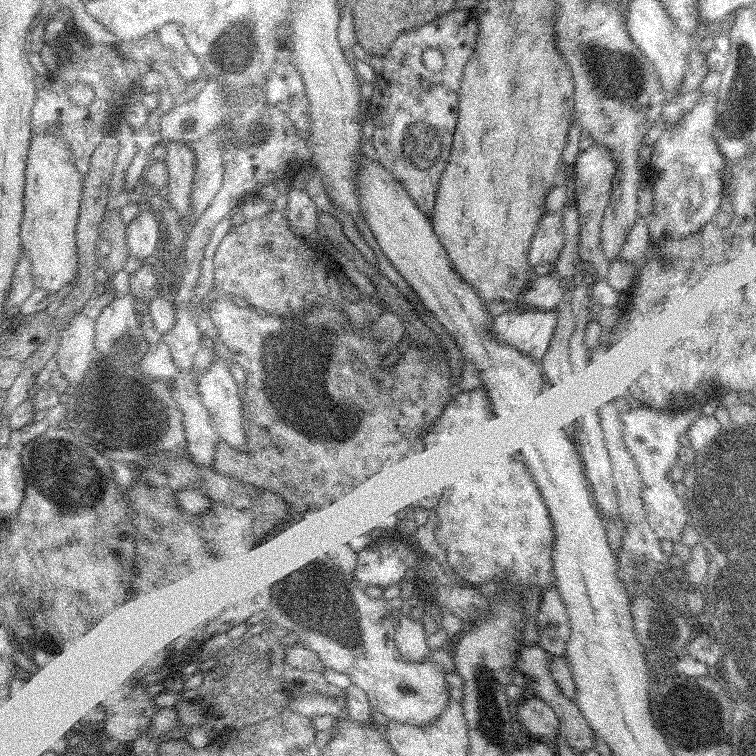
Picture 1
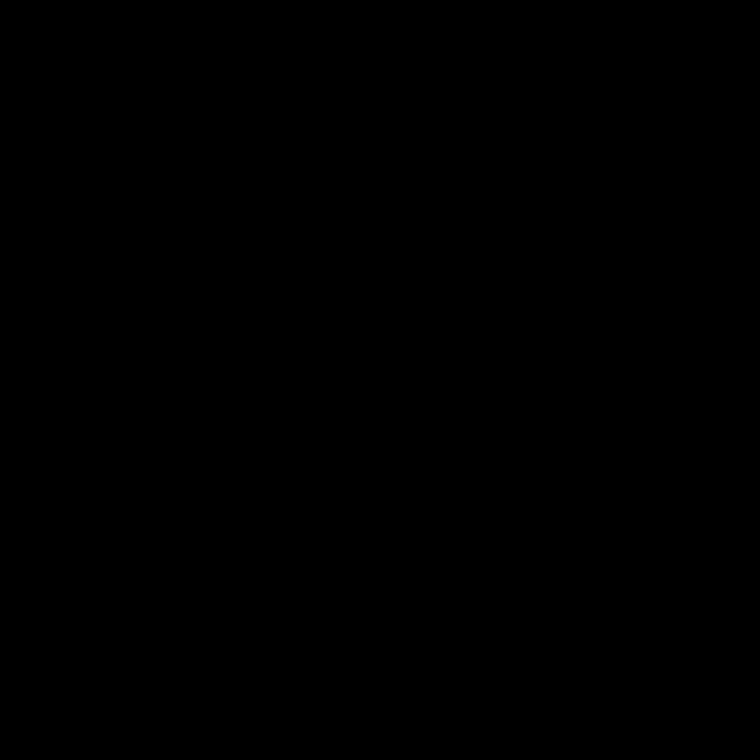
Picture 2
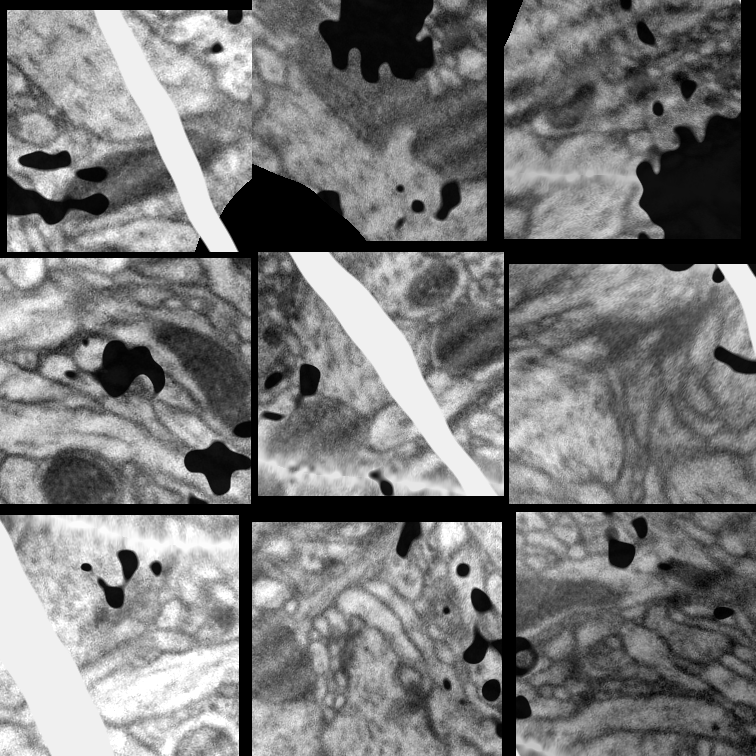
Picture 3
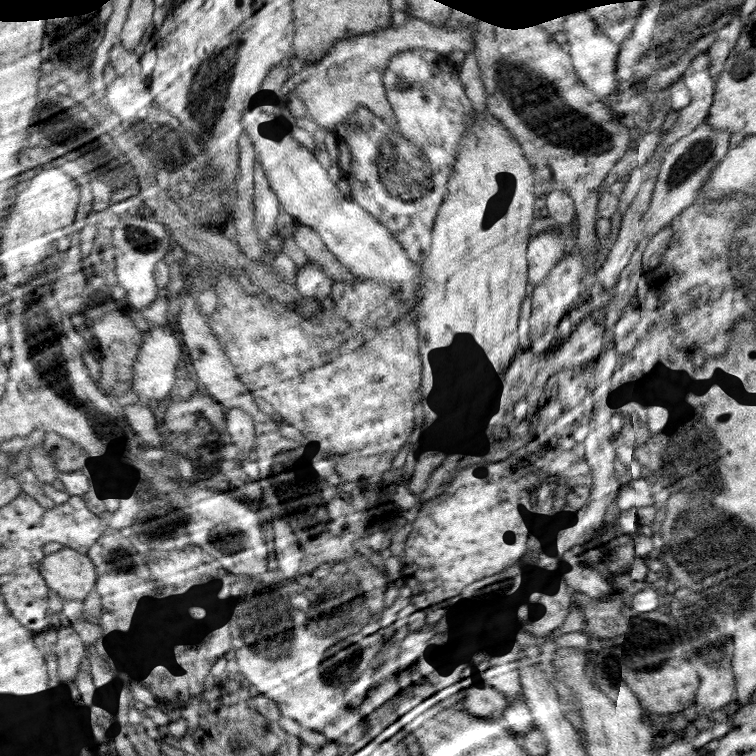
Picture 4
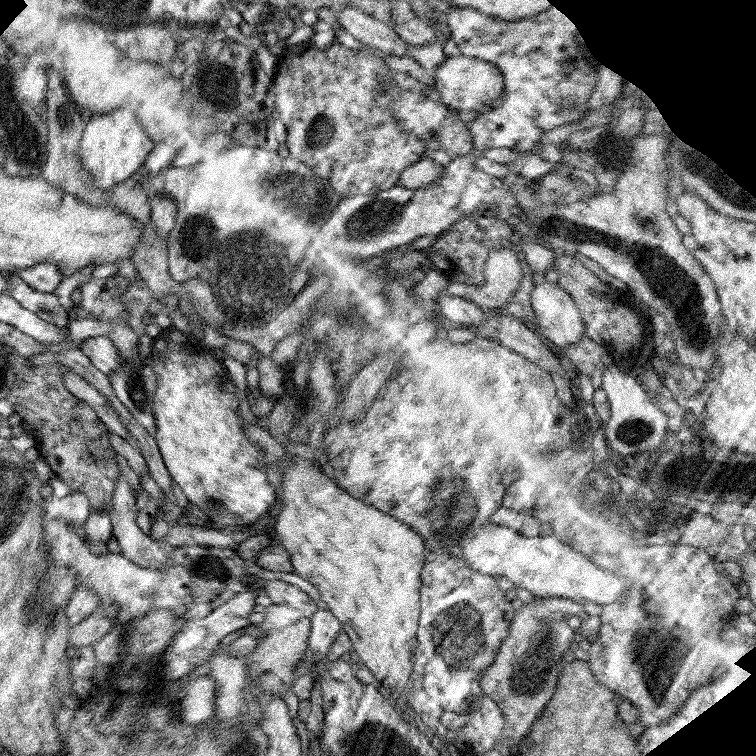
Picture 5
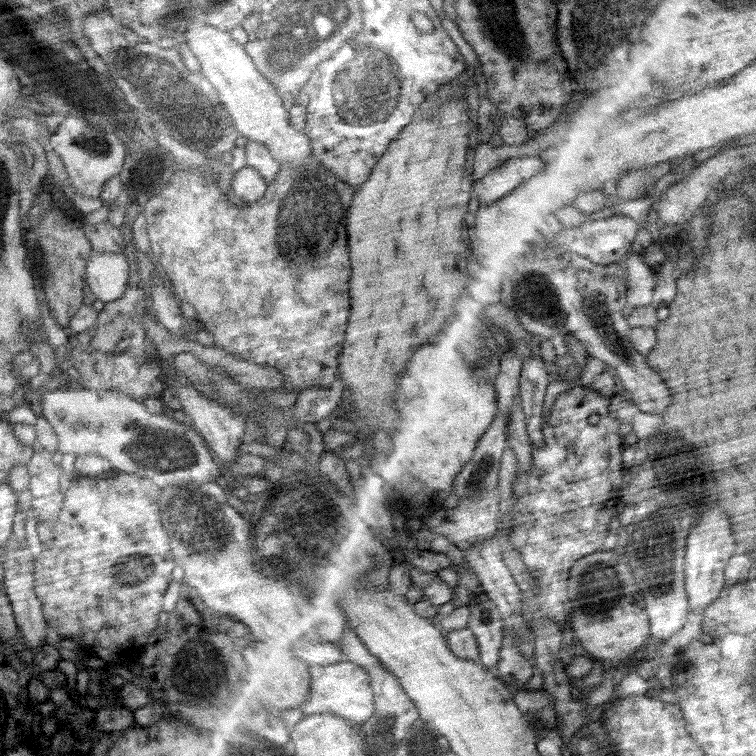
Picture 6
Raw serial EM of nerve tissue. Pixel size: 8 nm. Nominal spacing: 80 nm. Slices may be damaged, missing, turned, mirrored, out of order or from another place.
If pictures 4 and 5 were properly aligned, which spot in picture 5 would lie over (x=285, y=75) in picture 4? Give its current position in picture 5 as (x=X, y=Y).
(x=582, y=635)

